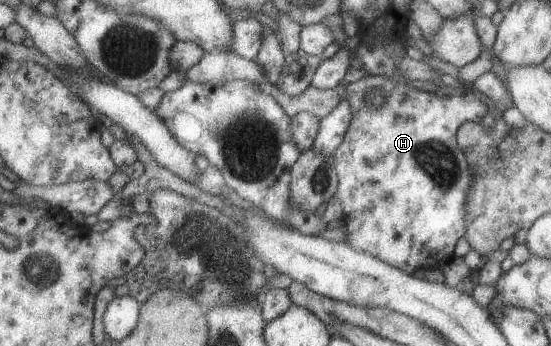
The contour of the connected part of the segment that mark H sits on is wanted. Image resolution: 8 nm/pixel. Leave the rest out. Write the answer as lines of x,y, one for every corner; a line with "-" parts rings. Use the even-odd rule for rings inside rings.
365,76
362,79
357,79
353,83
346,85
346,99
351,109
351,122
349,128
345,131
340,145
333,155
333,168
338,178
334,197
341,204
342,220
344,221
345,240
353,249
357,249
366,255
371,255
389,263
392,267
399,269
407,274
412,274
413,270
422,268
439,268
445,261
453,257
453,249
457,240
464,238
465,234
465,197
467,197
467,189
471,185
471,173
469,173
469,165
465,161
461,149
456,145
456,132
459,125
465,121
479,123
481,117
489,112
487,105
477,97
478,95
472,90
459,94
458,96
445,95
443,92
423,93
419,92
403,83
403,81
391,81
387,76
-
369,89
377,89
383,95
383,103
379,107
373,107
365,101
365,93
369,93

